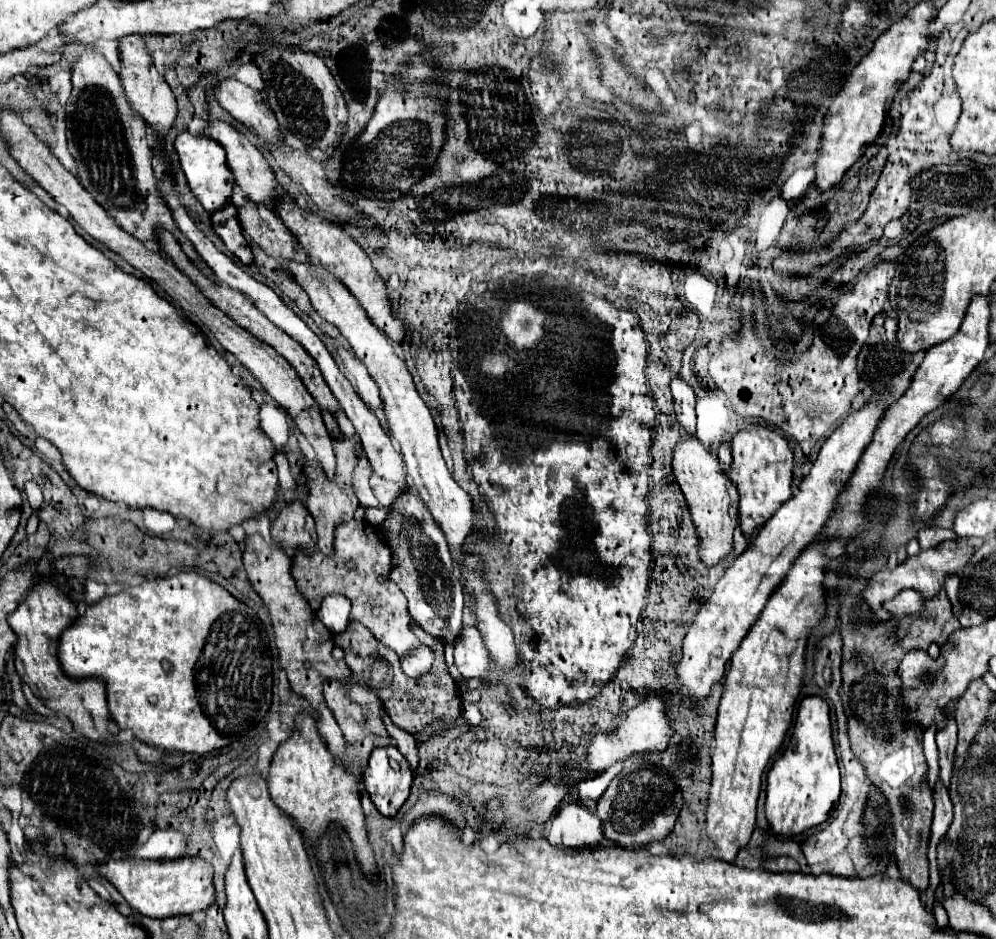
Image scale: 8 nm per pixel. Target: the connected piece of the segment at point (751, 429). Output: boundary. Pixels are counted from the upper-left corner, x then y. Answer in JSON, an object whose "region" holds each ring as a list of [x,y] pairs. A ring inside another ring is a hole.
{"region":[[[748,426],[732,440],[732,468],[728,478],[740,496],[740,530],[746,540],[754,538],[758,528],[792,496],[794,452],[786,438],[766,426]]]}

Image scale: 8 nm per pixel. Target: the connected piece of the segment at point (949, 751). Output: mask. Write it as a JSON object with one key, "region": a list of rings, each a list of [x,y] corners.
{"region":[[[954,714],[950,716],[950,724],[936,732],[936,742],[938,742],[938,750],[940,750],[940,782],[944,784],[944,788],[948,790],[950,786],[950,776],[952,776],[952,766],[954,766],[954,748],[956,748],[956,720]]]}

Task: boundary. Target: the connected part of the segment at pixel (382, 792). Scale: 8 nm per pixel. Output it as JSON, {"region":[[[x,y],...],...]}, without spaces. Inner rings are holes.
{"region":[[[396,746],[376,748],[364,770],[364,792],[382,816],[394,818],[410,794],[412,776],[406,758]]]}

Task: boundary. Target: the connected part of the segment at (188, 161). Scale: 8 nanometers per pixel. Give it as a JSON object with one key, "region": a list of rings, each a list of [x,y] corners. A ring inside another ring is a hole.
{"region":[[[190,132],[178,134],[174,146],[176,146],[178,158],[180,158],[180,166],[182,166],[184,174],[186,174],[188,186],[194,192],[194,196],[202,202],[202,206],[208,212],[216,212],[216,210],[224,208],[224,204],[230,200],[232,188],[234,188],[234,174],[230,172],[230,168],[226,164],[224,148],[212,138],[192,136]]]}

